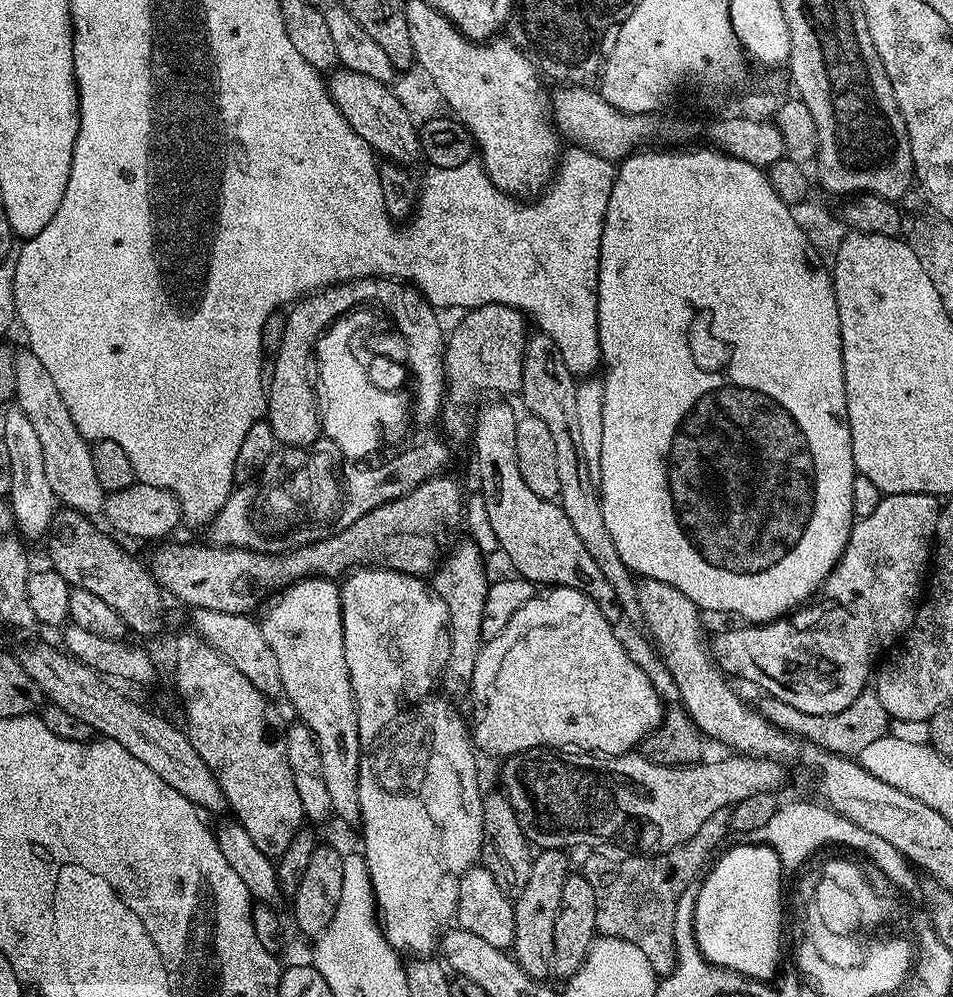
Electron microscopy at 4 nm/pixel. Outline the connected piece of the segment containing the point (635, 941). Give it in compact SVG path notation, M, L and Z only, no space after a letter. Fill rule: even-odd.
M720 809L707 818L701 829L688 840L688 848L684 848L684 852L670 850L663 858L632 860L629 865L620 865L620 872L612 872L612 888L608 888L608 896L600 896L597 933L625 940L634 946L640 944L638 950L646 954L646 962L650 962L657 977L663 978L675 971L678 949L672 945L672 912L676 898L680 895L680 888L691 880L692 872L700 868L700 860L708 856L708 848L712 848L716 840L722 840L720 832L730 832L729 822L729 809Z

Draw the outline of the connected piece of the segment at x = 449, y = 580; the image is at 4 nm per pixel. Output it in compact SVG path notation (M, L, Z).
M468 538L443 557L442 563L430 577L431 591L440 597L440 601L448 611L448 627L452 634L453 645L460 643L477 643L482 626L483 606L486 601L487 590L490 585L490 576L484 573L485 557L477 545Z

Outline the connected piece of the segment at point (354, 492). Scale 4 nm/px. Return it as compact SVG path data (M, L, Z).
M288 448L277 451L275 454L269 456L264 463L264 468L261 470L259 476L255 481L249 483L247 486L237 487L230 495L228 501L222 506L222 510L216 517L207 525L206 531L213 545L227 546L230 548L244 548L246 551L256 551L264 553L284 553L295 550L298 547L306 547L307 544L317 544L319 540L328 540L334 534L338 534L342 530L346 530L355 520L362 518L373 508L377 507L385 499L384 492L376 485L376 476L370 469L360 469L360 466L353 466L348 462L336 461L338 459L335 451L330 452L312 452L316 450L309 450L308 448Z

